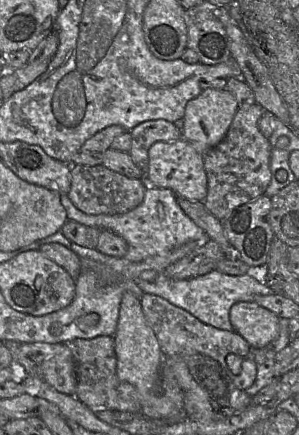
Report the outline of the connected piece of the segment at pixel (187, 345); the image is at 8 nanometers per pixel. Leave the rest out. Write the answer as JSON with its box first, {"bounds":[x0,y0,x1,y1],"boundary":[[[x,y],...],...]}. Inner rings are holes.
{"bounds":[140,293,256,391],"boundary":[[[150,293],[140,297],[143,314],[148,326],[154,332],[164,358],[202,354],[216,360],[234,386],[246,391],[255,382],[256,363],[249,344],[235,331],[226,331],[206,325],[188,312]]]}

